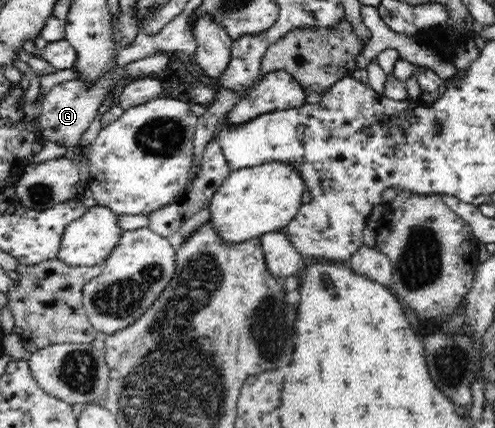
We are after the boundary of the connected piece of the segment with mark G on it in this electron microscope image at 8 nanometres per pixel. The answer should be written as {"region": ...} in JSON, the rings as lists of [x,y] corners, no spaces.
{"region":[[[157,52],[151,56],[145,56],[141,60],[133,60],[125,66],[115,66],[111,72],[95,78],[95,80],[70,80],[56,84],[43,98],[41,102],[42,110],[39,117],[41,134],[69,148],[77,147],[81,140],[81,135],[89,128],[89,125],[99,114],[99,107],[111,96],[113,90],[117,92],[123,85],[131,80],[141,77],[151,77],[168,68],[171,53]]]}

